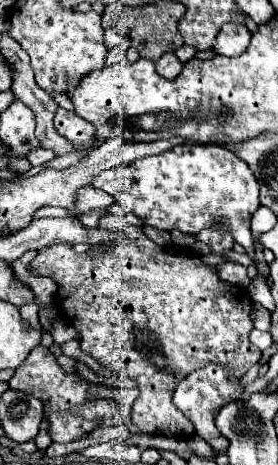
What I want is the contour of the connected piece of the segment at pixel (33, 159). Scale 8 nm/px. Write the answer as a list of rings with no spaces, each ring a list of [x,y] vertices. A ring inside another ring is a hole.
[[[39,146],[37,150],[31,150],[31,154],[27,156],[27,160],[29,160],[33,166],[39,166],[39,164],[51,160],[51,158],[55,158],[55,154],[53,154],[51,150],[47,150],[47,148],[41,148],[41,146]]]

